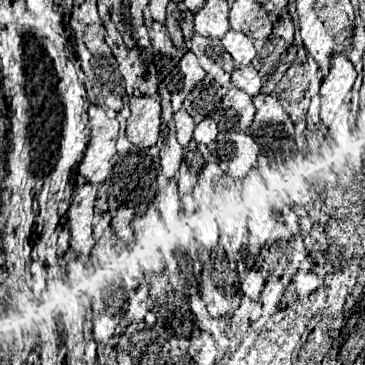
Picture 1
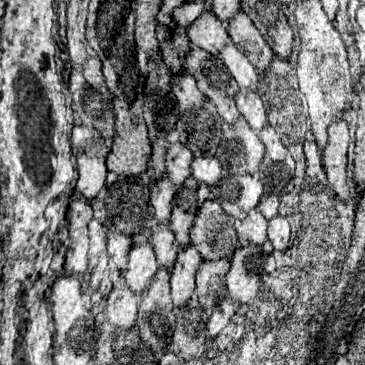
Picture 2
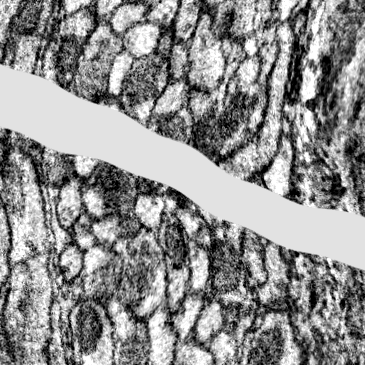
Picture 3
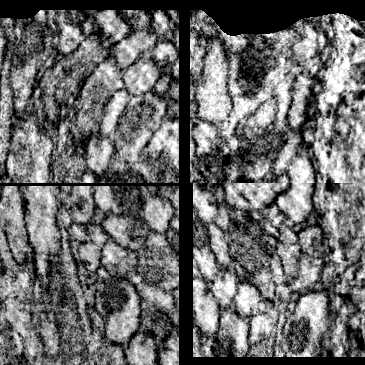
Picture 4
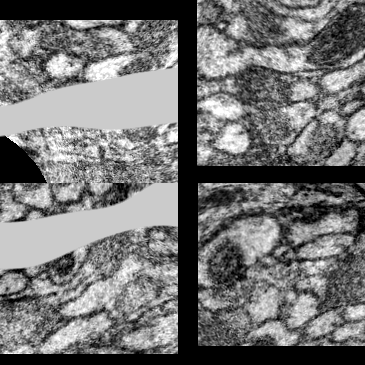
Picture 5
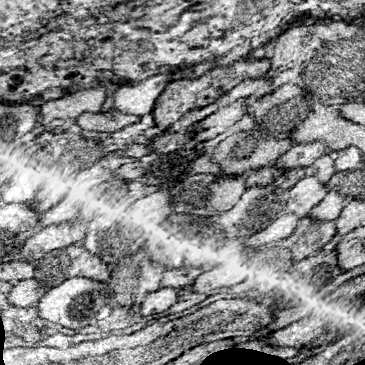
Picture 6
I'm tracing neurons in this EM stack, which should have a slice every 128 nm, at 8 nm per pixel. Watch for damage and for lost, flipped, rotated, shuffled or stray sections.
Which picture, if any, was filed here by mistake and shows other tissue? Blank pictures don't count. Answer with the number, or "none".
none

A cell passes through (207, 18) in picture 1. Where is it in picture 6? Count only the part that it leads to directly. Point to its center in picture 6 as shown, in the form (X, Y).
(301, 199)

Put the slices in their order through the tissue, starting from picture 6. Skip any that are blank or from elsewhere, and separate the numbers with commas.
6, 3, 4, 5, 2, 1

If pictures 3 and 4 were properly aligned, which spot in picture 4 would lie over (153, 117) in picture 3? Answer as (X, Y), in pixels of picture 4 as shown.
(142, 169)

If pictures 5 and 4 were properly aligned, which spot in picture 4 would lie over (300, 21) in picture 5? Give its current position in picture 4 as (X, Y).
(285, 100)

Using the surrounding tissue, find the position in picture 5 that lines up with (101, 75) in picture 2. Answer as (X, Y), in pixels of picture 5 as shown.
(304, 27)

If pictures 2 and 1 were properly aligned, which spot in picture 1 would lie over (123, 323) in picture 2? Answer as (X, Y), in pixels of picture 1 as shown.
(156, 284)

